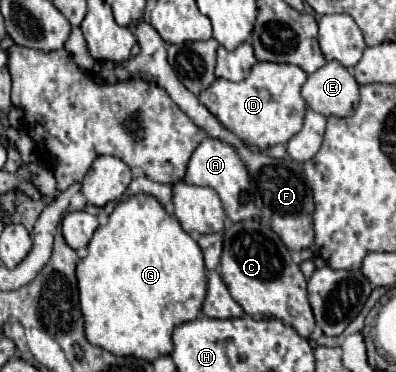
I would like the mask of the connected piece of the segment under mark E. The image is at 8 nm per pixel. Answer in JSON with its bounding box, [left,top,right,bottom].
[301,60,359,116]

